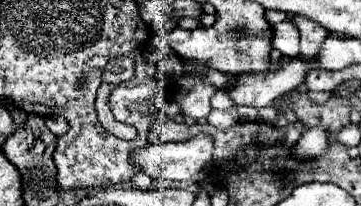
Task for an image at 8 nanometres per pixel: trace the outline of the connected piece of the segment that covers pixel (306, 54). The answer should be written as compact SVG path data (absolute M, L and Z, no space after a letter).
M297 16L295 26L301 32L301 54L299 54L299 58L309 60L311 56L315 56L319 52L319 48L323 46L329 32L323 26L317 26L317 22L309 22L309 18L301 18L301 16Z

